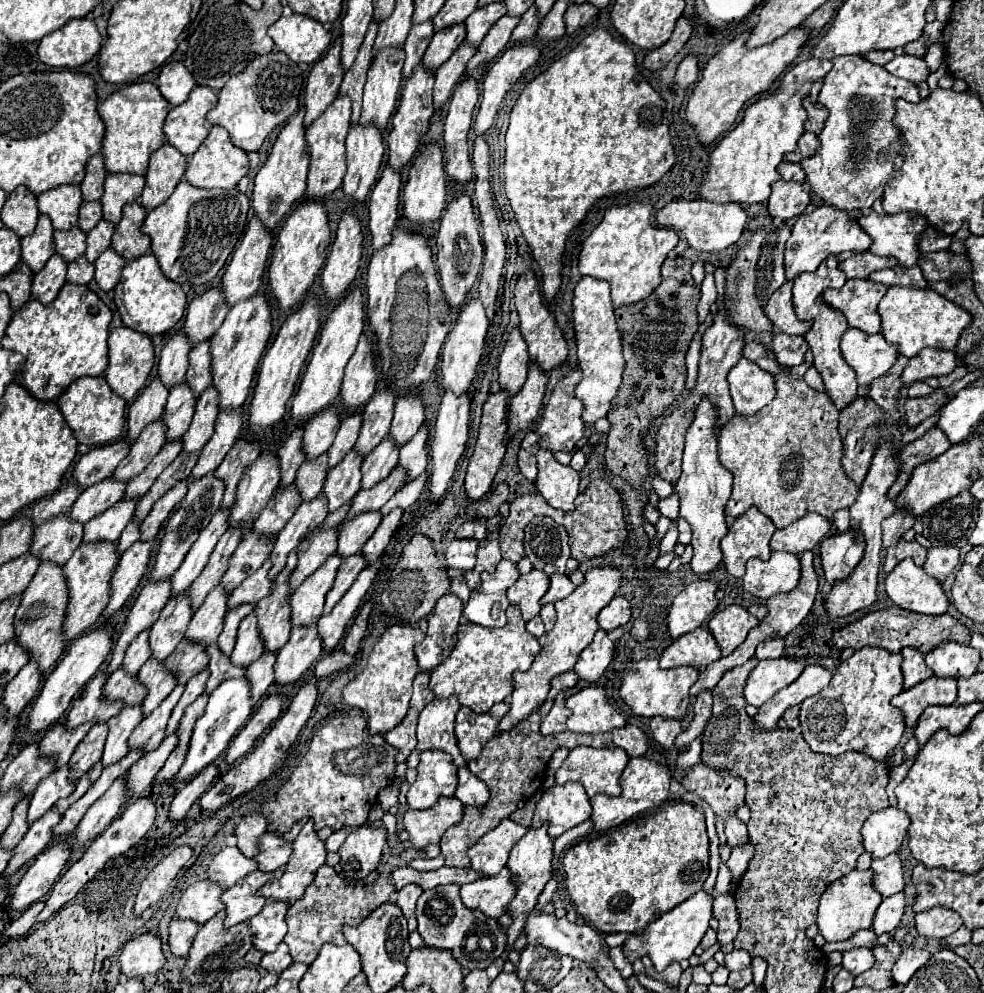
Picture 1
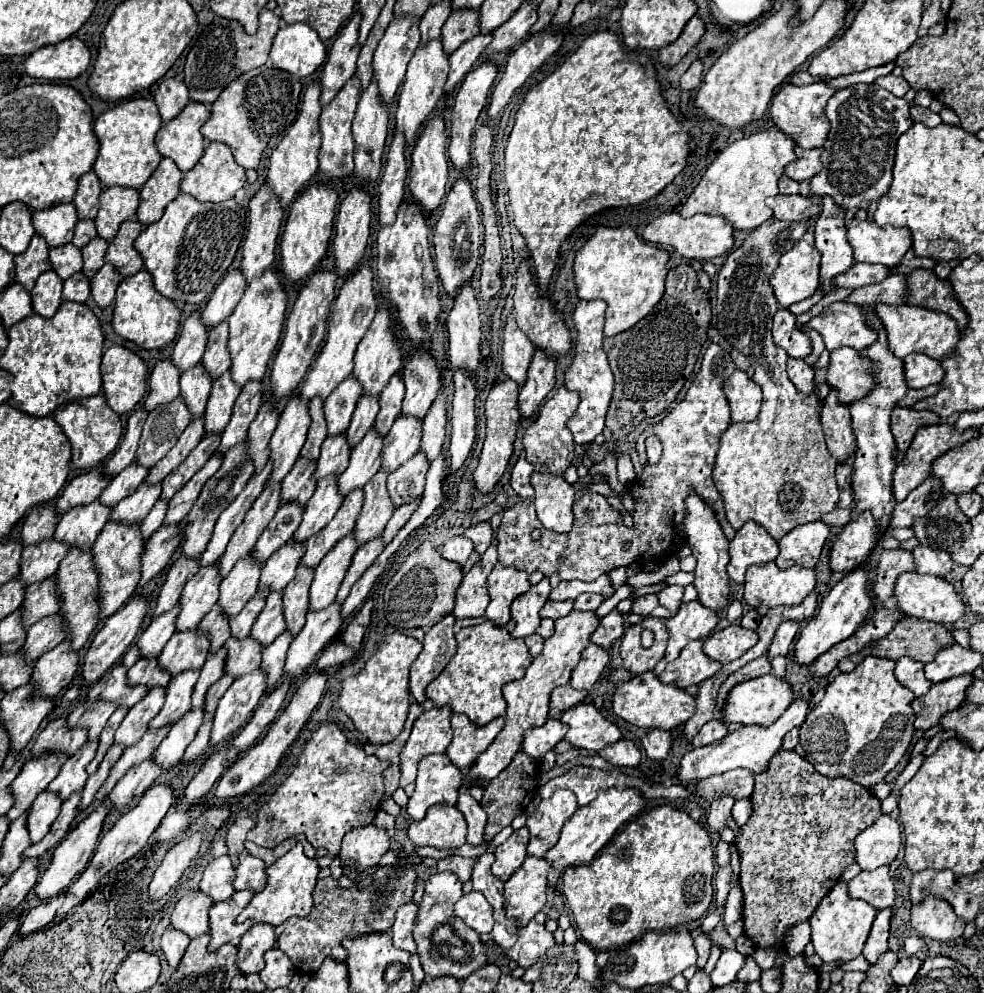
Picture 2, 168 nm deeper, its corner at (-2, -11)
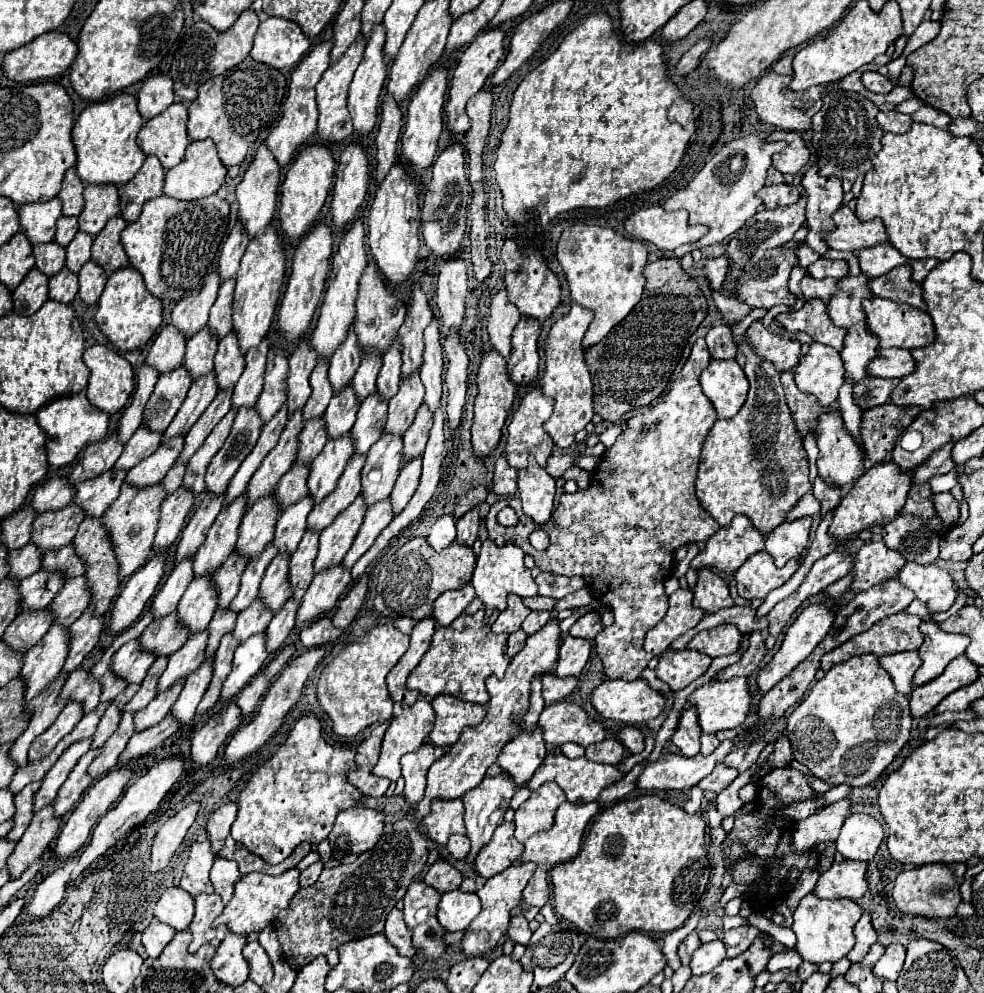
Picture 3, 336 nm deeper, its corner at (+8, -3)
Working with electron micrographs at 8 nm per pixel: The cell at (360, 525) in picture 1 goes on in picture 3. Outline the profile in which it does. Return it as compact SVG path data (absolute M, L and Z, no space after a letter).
M383 434L367 452L363 466L363 496L369 506L391 494L401 466L403 436L395 438L395 434Z

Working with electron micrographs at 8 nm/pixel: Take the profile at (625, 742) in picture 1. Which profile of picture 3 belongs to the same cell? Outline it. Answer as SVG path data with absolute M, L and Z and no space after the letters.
M603 740L599 744L591 744L585 750L585 756L591 762L601 762L601 764L611 764L617 766L623 760L623 744L619 744L617 740Z

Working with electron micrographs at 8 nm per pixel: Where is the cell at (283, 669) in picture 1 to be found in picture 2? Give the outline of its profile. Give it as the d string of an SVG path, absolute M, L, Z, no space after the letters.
M331 604L319 612L307 612L307 622L297 638L291 642L287 652L287 662L283 672L287 676L301 676L311 662L317 660L317 654L325 650L325 646L339 634L341 628L341 606Z

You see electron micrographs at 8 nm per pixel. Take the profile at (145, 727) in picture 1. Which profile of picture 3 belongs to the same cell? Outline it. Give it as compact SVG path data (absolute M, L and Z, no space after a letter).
M207 630L195 634L195 638L189 638L183 644L183 648L171 654L167 668L159 678L159 686L157 686L159 692L167 690L179 678L187 678L191 670L195 670L205 660L205 646L207 646Z

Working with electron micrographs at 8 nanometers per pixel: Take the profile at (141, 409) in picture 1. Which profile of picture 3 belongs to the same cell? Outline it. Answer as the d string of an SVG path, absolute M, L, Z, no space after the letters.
M171 324L163 326L149 350L147 364L157 368L161 374L181 366L183 354L185 354L185 344L187 344L187 338L183 338L179 334L179 330L175 330L175 326L171 326Z

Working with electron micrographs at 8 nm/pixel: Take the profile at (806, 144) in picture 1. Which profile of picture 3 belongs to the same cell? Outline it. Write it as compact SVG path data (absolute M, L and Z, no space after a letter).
M785 132L787 148L773 154L773 166L783 174L797 174L809 162L809 150L797 132Z

